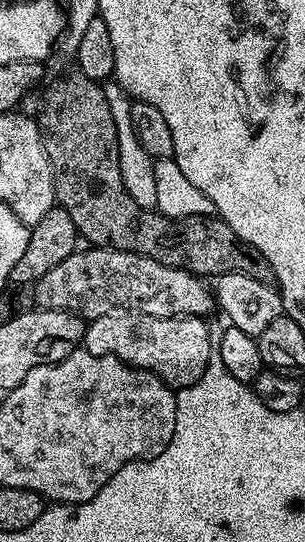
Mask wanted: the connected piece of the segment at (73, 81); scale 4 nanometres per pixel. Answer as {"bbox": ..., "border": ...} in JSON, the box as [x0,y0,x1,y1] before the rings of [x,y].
{"bbox":[37,71,276,285],"border":[[[78,71],[53,82],[43,97],[43,110],[37,116],[37,124],[40,135],[47,133],[45,149],[51,149],[48,159],[55,200],[69,211],[80,238],[88,246],[140,253],[157,259],[157,263],[184,269],[204,279],[236,273],[249,275],[249,279],[261,279],[266,285],[276,284],[269,259],[265,259],[257,247],[246,245],[222,217],[176,219],[155,209],[142,209],[132,199],[119,176],[117,127],[100,82]]]}

